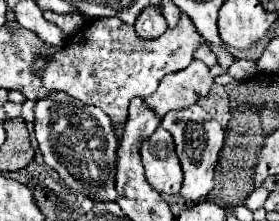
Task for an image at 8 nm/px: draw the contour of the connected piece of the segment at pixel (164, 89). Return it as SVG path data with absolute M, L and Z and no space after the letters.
M194 60L184 70L178 70L178 74L168 74L166 78L162 78L158 90L146 100L146 104L158 116L164 116L166 112L176 108L192 106L198 98L210 92L214 78L224 72L226 70L218 64L214 68L208 68L204 62Z

